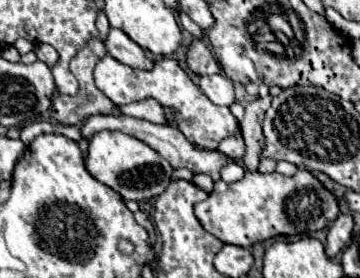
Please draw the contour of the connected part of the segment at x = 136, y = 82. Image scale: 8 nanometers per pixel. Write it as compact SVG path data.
M107 55L95 67L95 83L117 105L127 105L145 97L155 97L157 101L161 101L165 107L173 111L179 131L191 143L197 143L205 149L217 149L217 145L223 139L239 133L239 121L229 111L229 107L211 103L203 95L199 85L191 79L191 75L179 65L177 59L163 57L159 61L153 61L153 69L133 69L129 65L119 63L111 55Z

